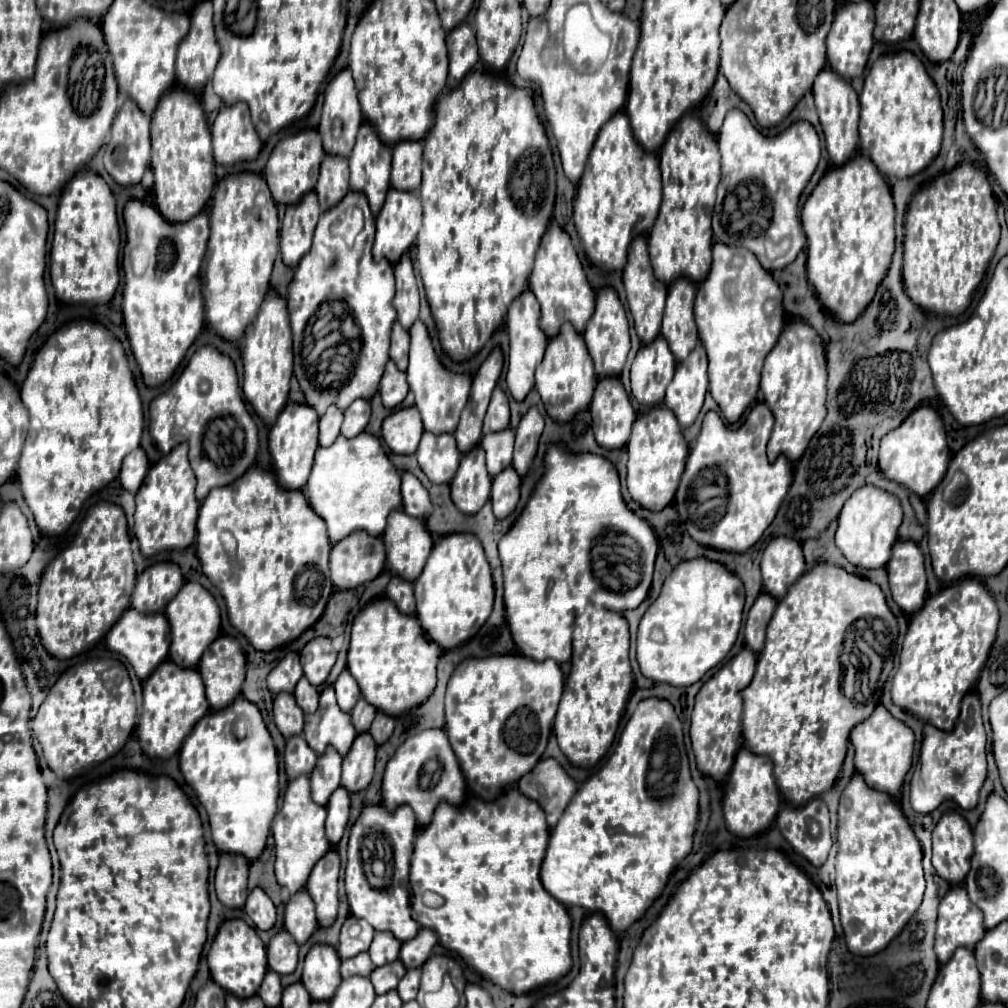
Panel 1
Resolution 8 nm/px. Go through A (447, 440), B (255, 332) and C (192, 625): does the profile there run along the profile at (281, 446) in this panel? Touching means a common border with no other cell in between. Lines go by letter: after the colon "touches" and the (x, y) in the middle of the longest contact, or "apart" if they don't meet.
A: apart
B: touches (279, 414)
C: apart

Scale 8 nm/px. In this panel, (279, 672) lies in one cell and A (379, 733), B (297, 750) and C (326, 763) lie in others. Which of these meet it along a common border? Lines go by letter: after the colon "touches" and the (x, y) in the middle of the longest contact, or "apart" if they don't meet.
A: apart
B: apart
C: apart

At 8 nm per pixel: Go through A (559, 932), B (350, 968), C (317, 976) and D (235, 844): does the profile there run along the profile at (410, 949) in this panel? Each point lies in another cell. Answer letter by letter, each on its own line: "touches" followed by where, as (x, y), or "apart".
A: touches (433, 931)
B: apart
C: apart
D: apart

